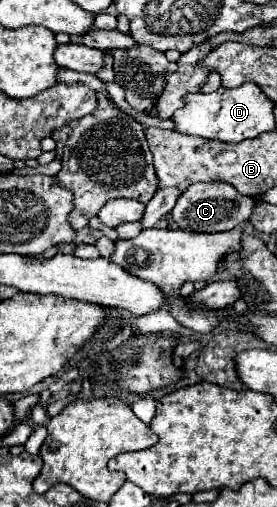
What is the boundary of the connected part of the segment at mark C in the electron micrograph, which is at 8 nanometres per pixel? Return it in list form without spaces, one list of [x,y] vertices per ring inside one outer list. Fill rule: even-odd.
[[[194,183],[190,185],[176,201],[176,207],[170,213],[170,219],[176,227],[190,233],[220,233],[230,231],[238,223],[248,221],[254,207],[252,197],[240,195],[232,185],[224,183]]]

